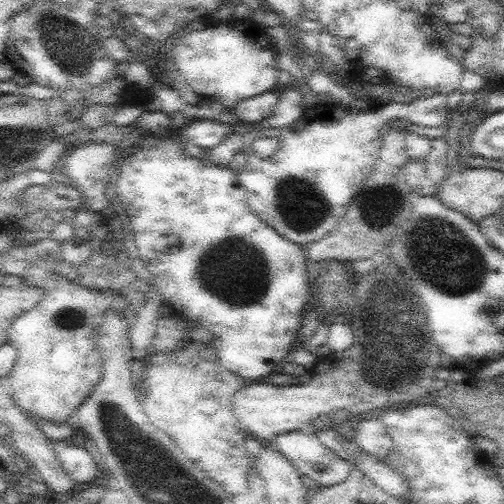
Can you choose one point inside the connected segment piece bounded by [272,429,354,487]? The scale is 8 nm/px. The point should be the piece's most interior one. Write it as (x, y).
(316, 461)

